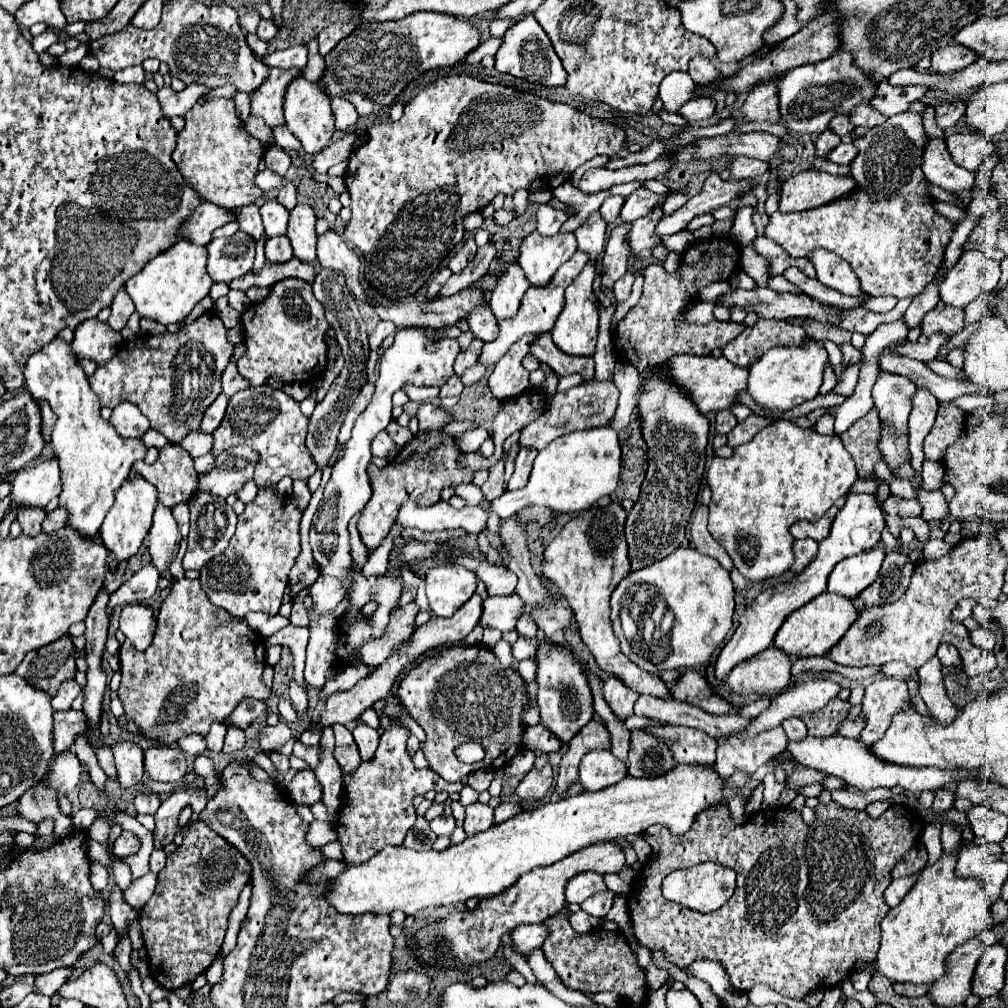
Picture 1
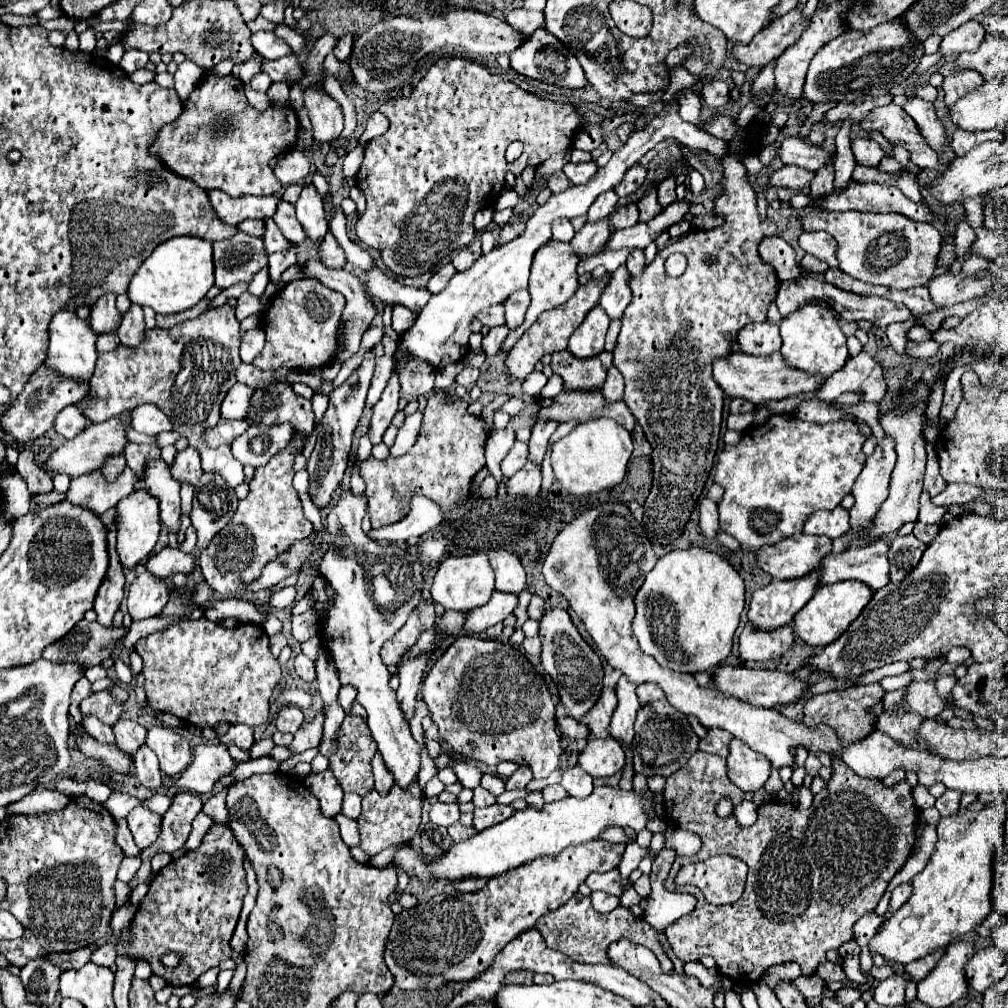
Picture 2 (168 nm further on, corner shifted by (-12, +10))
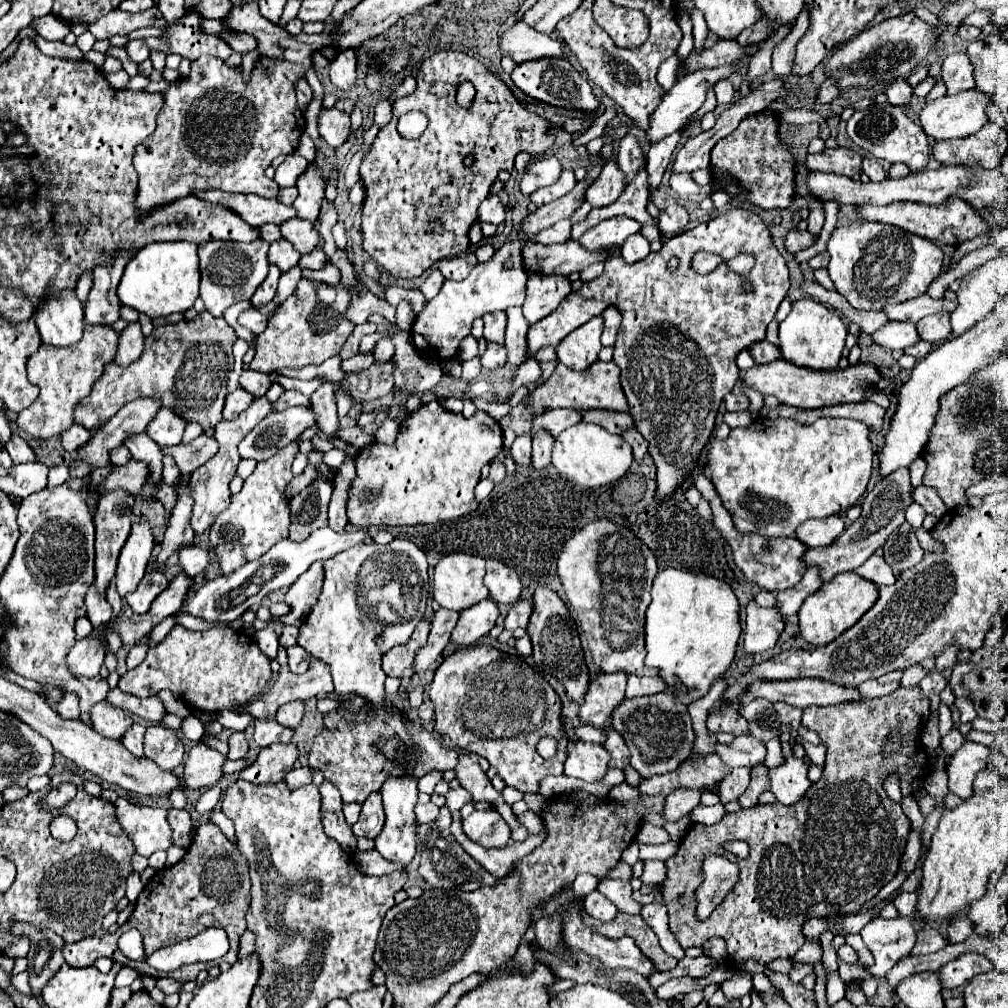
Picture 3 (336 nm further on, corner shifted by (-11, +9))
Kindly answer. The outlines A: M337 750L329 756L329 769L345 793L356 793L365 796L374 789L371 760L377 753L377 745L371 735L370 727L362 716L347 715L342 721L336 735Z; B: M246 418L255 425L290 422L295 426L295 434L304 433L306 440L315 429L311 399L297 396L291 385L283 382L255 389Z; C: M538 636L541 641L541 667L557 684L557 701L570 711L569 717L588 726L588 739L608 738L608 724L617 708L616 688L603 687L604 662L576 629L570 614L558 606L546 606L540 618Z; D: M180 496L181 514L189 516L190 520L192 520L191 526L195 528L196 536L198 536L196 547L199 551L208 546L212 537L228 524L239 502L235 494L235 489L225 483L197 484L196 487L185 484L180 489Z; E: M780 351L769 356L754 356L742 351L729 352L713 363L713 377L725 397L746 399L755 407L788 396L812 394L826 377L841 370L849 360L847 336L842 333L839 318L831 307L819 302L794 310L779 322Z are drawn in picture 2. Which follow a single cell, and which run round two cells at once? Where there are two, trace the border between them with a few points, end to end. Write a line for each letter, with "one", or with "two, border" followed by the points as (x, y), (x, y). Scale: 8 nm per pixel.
A: one
B: one
C: two, border (603, 687), (593, 706), (579, 721)
D: two, border (194, 486), (191, 501), (189, 515)
E: two, border (780, 351), (781, 356), (789, 365), (809, 373), (822, 374), (825, 377)

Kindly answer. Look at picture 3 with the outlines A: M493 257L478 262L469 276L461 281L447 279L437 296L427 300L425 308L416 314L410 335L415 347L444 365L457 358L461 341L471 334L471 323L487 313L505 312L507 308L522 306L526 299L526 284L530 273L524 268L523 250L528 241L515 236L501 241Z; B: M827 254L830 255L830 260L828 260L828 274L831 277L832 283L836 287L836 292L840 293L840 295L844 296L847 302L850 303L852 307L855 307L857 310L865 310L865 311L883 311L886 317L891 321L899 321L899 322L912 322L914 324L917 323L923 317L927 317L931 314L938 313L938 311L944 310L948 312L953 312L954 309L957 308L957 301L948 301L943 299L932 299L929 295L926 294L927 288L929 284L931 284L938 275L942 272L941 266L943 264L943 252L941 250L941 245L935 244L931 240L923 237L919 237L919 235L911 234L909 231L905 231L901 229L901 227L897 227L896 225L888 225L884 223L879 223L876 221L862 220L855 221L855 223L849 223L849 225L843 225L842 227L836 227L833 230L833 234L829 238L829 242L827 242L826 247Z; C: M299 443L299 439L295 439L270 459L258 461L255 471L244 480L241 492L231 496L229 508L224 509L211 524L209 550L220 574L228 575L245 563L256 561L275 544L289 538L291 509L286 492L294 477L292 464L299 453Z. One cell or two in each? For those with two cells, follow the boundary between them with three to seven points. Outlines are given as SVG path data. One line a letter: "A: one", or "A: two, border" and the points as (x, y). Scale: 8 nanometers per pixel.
A: one
B: two, border (925, 294), (921, 293), (901, 302), (888, 303), (881, 309)
C: one

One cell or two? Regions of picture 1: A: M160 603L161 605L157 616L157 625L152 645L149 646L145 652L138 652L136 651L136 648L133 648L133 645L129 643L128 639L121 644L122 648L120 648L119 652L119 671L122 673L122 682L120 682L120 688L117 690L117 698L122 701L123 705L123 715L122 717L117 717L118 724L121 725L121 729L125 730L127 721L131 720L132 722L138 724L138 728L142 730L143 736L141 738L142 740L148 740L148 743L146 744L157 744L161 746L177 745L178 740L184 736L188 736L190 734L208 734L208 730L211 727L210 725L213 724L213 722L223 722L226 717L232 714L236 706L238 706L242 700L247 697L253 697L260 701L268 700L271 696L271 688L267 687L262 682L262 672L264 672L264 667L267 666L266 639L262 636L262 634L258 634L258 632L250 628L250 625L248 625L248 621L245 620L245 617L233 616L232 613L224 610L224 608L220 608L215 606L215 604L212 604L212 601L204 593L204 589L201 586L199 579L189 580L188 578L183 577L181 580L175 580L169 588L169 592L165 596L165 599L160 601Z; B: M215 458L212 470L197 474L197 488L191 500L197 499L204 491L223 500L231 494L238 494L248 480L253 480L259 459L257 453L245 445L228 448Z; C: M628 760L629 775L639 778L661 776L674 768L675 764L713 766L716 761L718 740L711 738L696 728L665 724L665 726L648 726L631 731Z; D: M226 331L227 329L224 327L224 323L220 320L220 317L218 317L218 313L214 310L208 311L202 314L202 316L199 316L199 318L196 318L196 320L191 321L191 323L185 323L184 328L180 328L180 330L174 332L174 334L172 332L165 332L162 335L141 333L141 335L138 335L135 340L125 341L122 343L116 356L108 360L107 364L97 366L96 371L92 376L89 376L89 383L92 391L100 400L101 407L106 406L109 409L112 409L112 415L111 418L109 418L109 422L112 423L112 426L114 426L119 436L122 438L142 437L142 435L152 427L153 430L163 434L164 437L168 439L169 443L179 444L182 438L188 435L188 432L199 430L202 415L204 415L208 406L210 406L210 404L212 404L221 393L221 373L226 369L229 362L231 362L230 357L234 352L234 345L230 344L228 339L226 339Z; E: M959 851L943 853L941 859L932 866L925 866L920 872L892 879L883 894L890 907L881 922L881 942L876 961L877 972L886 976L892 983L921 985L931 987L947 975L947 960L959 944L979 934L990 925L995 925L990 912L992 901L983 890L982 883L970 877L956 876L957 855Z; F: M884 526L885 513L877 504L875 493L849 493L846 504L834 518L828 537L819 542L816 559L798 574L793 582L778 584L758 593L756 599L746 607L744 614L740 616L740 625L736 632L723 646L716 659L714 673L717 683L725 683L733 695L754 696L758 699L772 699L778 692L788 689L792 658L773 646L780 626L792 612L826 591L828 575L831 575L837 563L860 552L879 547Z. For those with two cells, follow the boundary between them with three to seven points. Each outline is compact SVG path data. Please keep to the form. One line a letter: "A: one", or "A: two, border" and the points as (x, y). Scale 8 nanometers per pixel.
A: one
B: one
C: two, border (641, 730), (659, 739), (671, 752), (671, 756), (676, 762)
D: two, border (112, 409), (121, 401), (129, 400), (137, 406), (151, 426)
E: two, border (920, 872), (918, 880), (903, 899), (890, 908)
F: two, border (772, 646), (738, 663), (727, 674), (725, 682)

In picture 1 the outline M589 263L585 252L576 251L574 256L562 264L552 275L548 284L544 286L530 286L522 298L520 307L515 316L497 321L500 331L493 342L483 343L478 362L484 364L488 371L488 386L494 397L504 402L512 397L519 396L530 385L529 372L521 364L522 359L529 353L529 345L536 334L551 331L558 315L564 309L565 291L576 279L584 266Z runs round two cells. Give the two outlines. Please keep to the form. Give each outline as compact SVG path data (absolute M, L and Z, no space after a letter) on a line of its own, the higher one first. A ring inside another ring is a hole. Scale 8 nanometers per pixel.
M576 251L574 256L571 256L571 258L569 258L566 263L562 264L562 266L558 268L558 271L552 275L548 284L541 287L530 286L528 288L527 292L524 293L524 297L515 316L497 321L500 327L498 337L496 337L496 340L493 340L493 342L483 343L481 354L479 354L478 358L478 362L484 364L488 372L491 372L496 362L508 352L512 344L516 343L516 340L519 338L530 334L536 335L538 333L551 331L553 324L555 324L558 319L558 315L562 312L562 309L564 309L566 288L580 275L580 272L583 272L586 263L589 263L588 255L585 255L585 252Z
M535 334L516 340L508 352L496 362L491 372L488 372L488 386L492 395L498 400L504 402L519 396L530 385L529 372L521 363L529 353L533 337Z

